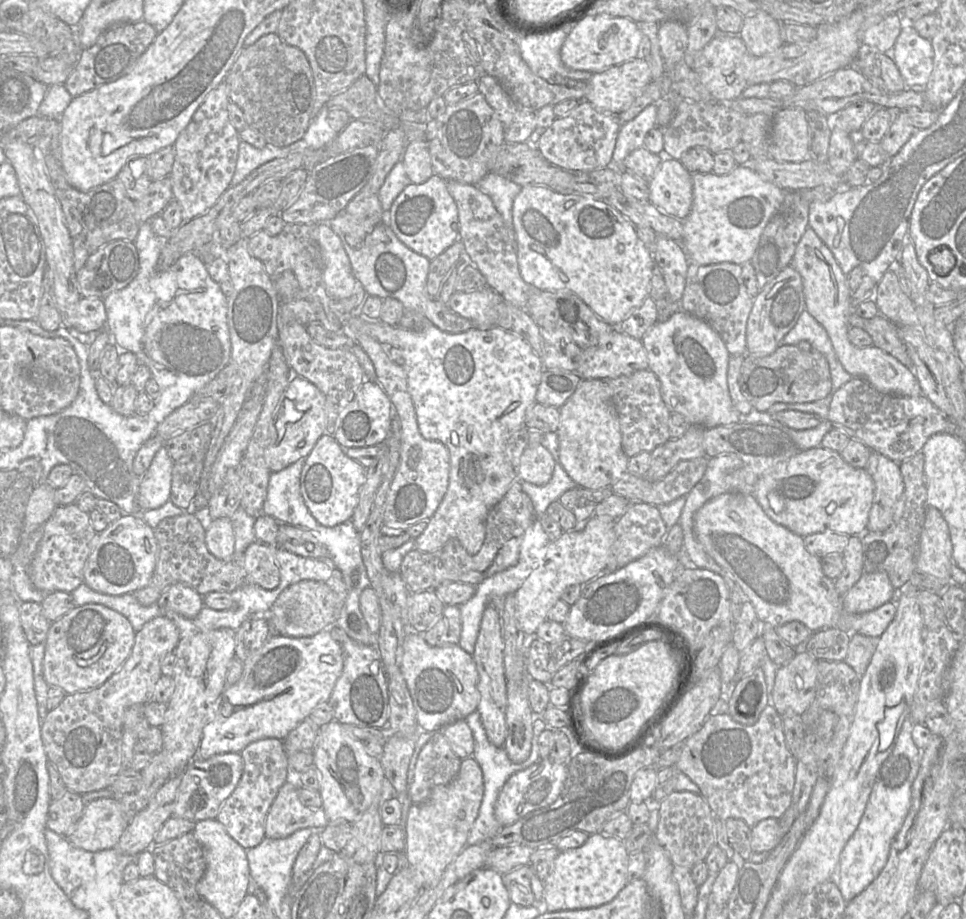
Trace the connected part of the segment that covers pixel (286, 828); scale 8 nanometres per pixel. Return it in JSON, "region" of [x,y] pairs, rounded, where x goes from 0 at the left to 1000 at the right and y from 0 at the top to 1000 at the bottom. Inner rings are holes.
{"region":[[[297,850],[276,886],[274,910],[293,913],[315,901],[335,902],[340,894],[335,880],[316,877],[308,866],[308,852]]]}

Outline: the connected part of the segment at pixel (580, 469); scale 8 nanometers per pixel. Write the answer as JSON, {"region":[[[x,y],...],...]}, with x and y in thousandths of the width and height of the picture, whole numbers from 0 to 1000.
{"region":[[[602,413],[594,429],[580,444],[580,449],[580,462],[576,471],[579,477],[581,506],[599,530],[612,533],[631,531],[637,523],[650,514],[651,497],[647,494],[644,485],[641,454],[628,413]]]}

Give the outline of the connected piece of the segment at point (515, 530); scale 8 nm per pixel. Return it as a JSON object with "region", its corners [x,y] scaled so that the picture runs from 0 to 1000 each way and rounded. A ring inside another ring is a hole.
{"region":[[[534,521],[522,541],[507,555],[503,565],[502,587],[493,604],[487,604],[473,587],[467,587],[455,597],[444,602],[429,596],[419,604],[414,626],[424,646],[450,642],[461,633],[495,637],[512,624],[534,615],[541,582],[554,565],[551,544]]]}

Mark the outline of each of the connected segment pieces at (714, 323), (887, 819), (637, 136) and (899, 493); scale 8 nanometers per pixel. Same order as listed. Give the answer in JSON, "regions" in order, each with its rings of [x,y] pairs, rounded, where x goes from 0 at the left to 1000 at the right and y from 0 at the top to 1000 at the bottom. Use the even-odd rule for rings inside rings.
{"regions":[[[[713,286],[704,335],[732,350],[747,368],[756,386],[773,384],[772,356],[781,324],[771,312],[767,288],[743,286],[720,288]]],[[[943,781],[936,785],[923,817],[923,822],[937,823],[941,828],[942,838],[937,850],[932,855],[924,857],[918,856],[912,850],[906,851],[889,898],[870,929],[866,950],[861,958],[858,958],[866,963],[877,983],[909,954],[918,939],[922,917],[932,904],[942,881],[944,853],[952,835],[954,818],[944,804],[946,788],[947,786]]],[[[680,114],[670,115],[656,129],[644,135],[635,165],[635,181],[643,182],[653,165],[666,160],[668,148],[679,138]]],[[[902,491],[895,511],[906,529],[896,576],[915,579],[931,566],[935,555],[936,524],[931,504]]]]}

